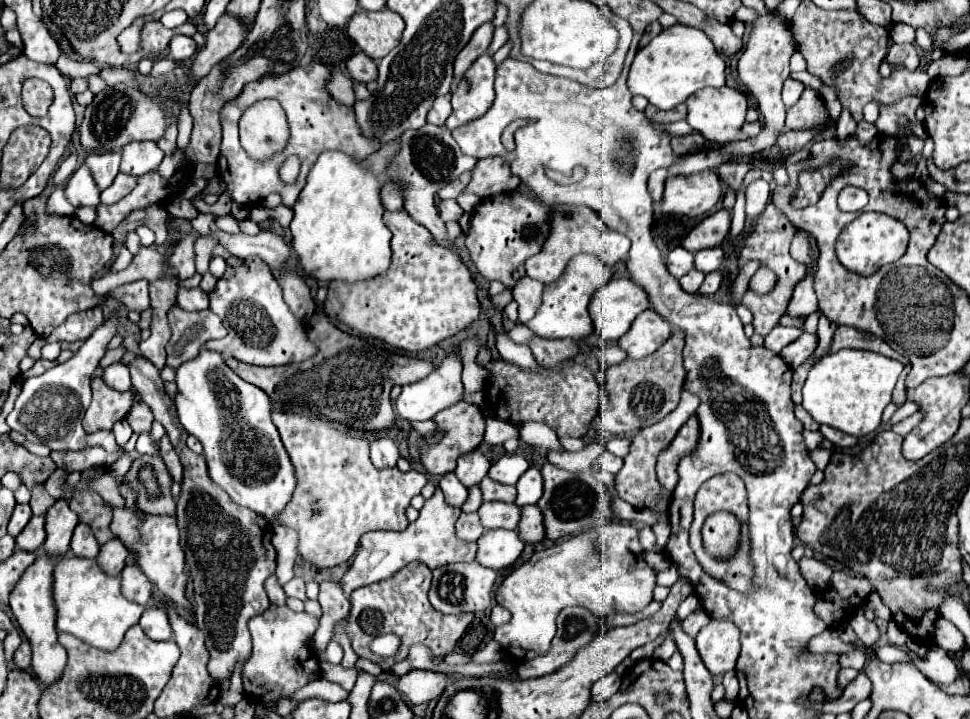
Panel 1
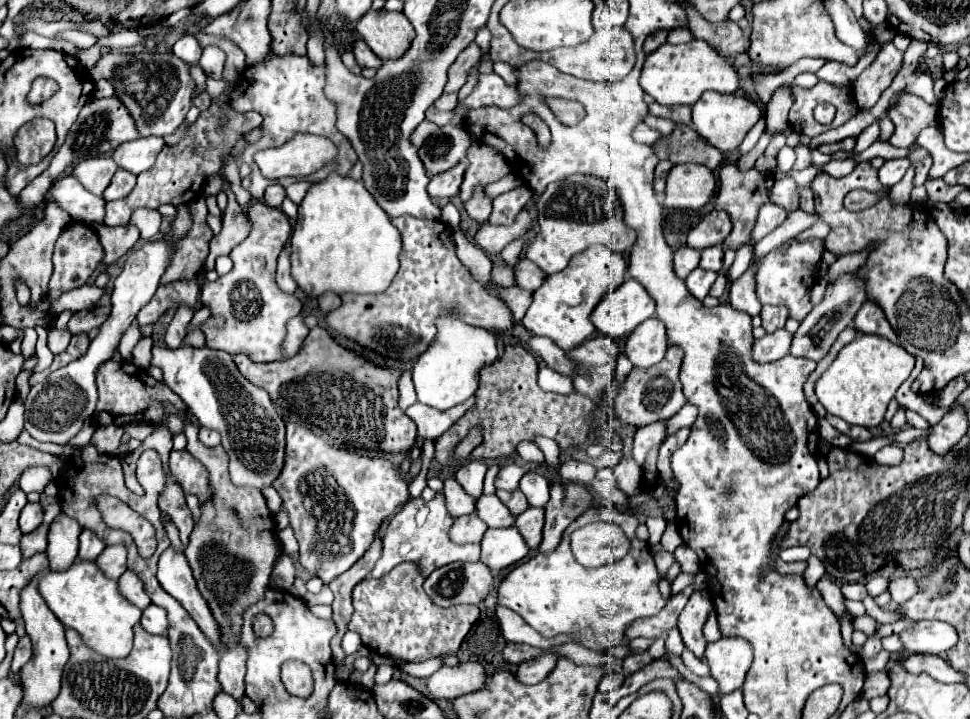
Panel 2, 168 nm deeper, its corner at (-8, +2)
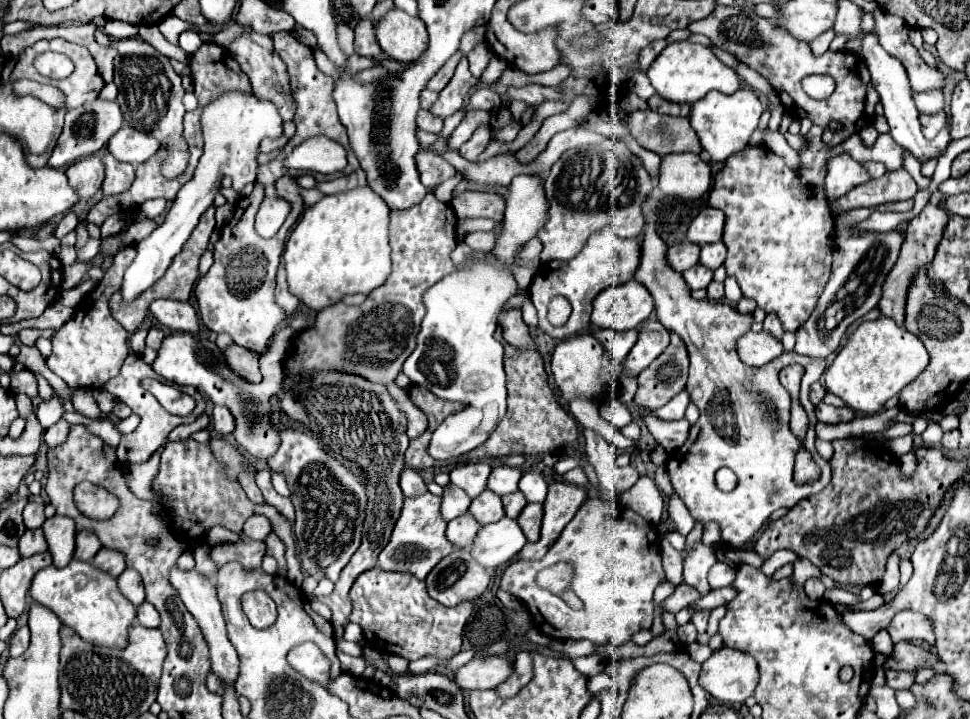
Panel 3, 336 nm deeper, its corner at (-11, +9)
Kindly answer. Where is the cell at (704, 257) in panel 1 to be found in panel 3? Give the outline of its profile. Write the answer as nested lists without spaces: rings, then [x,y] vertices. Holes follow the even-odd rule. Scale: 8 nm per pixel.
[[[715,242],[715,244],[707,244],[701,246],[701,258],[699,262],[711,270],[719,268],[725,262],[725,254],[727,254],[727,246],[723,246],[723,242]]]

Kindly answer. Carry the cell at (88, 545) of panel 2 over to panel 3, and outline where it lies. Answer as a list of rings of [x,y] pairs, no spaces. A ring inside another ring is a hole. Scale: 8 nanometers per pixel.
[[[81,530],[77,532],[77,544],[75,544],[75,558],[89,562],[97,552],[101,550],[99,538],[95,538],[93,530]]]

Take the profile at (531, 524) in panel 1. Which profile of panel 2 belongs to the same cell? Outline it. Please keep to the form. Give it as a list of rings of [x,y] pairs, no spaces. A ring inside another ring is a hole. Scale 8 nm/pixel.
[[[528,507],[522,515],[516,517],[514,525],[518,527],[520,535],[524,537],[526,545],[530,549],[538,549],[540,541],[542,541],[542,527],[544,527],[544,509],[536,509],[536,507]]]

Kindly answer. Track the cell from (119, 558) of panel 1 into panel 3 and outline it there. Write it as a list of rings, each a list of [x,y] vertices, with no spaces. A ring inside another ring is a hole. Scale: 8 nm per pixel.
[[[107,548],[99,550],[99,554],[93,558],[93,566],[97,566],[99,570],[111,574],[113,578],[117,578],[127,568],[123,554],[119,554],[115,550],[107,550]]]

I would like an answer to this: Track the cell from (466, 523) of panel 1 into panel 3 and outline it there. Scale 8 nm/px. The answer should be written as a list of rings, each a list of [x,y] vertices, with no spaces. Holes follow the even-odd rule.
[[[467,512],[467,514],[463,514],[463,516],[459,516],[459,518],[449,522],[447,538],[453,544],[457,544],[459,548],[467,548],[467,546],[473,544],[479,528],[481,528],[479,522],[475,522],[475,518],[471,518],[471,514]]]

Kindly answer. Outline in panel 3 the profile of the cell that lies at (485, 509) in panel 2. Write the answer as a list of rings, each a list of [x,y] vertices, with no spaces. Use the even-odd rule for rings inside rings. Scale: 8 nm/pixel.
[[[485,490],[481,492],[469,506],[469,514],[479,522],[479,524],[491,524],[491,522],[497,522],[505,516],[505,510],[503,510],[503,502],[501,498],[491,492],[491,490]]]

